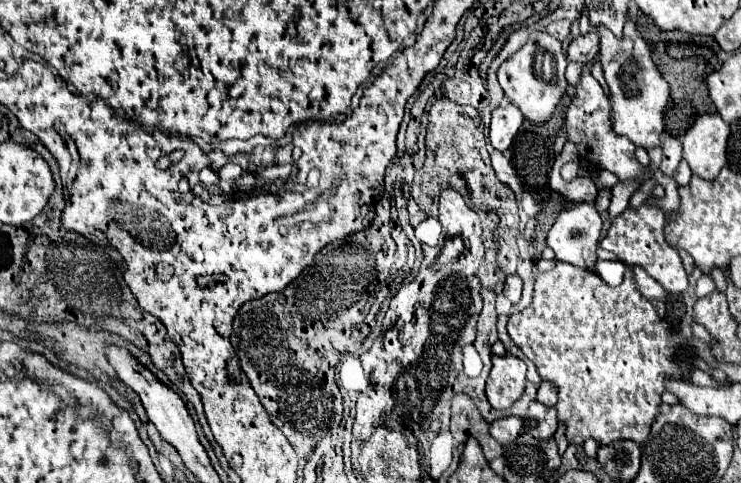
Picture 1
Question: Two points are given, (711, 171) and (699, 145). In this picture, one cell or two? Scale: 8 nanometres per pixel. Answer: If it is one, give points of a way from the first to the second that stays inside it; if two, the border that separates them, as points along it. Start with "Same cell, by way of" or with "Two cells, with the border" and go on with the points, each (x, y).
Same cell, by way of (708, 158)

